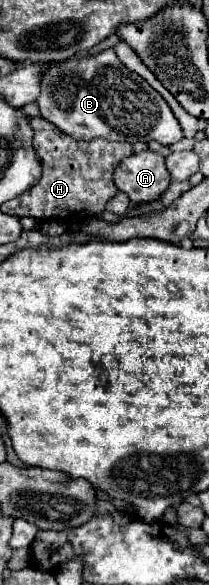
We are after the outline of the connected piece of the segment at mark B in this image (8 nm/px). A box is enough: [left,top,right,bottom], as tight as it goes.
[35,48,183,144]

